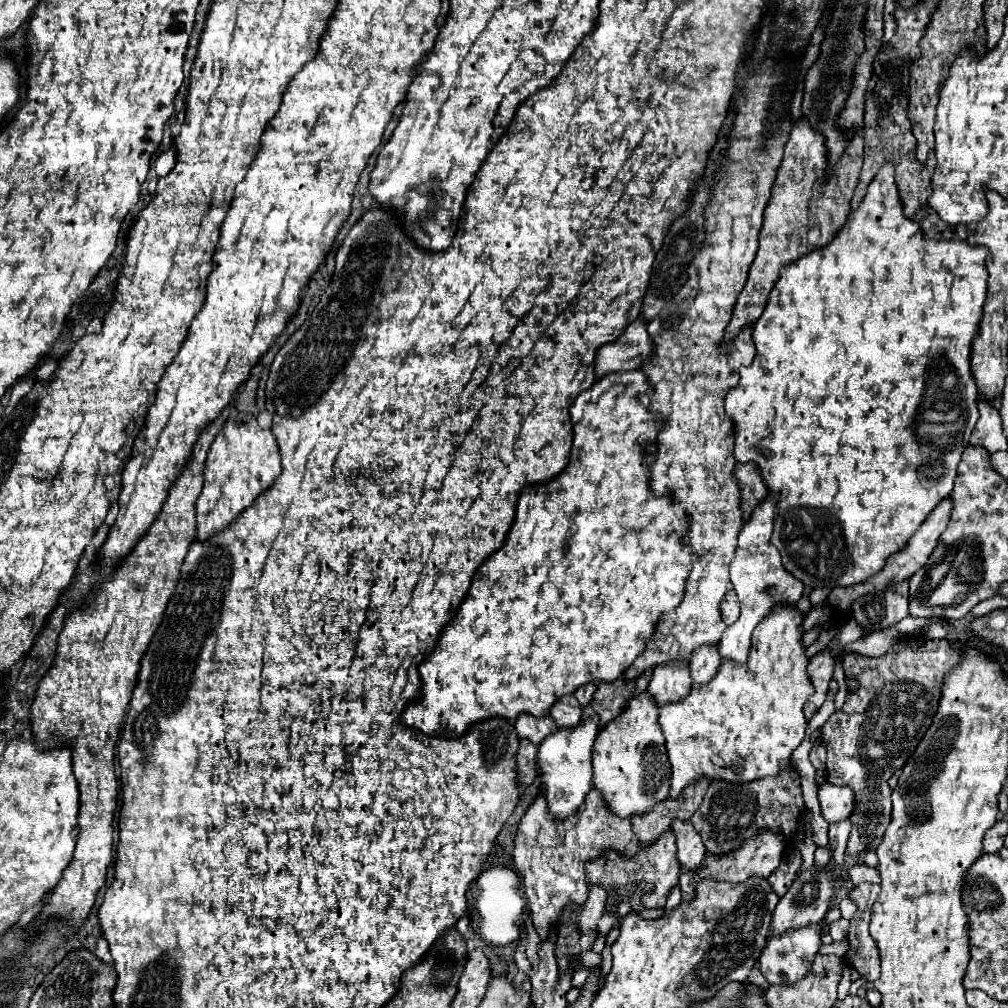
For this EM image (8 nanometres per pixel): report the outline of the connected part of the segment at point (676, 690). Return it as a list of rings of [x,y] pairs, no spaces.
[[[689,662],[685,666],[657,666],[649,682],[649,692],[655,696],[659,706],[681,702],[691,692]]]

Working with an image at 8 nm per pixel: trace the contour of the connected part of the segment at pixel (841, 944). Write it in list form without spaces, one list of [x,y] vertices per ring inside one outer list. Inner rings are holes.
[[[847,940],[833,942],[832,944],[829,945],[823,944],[819,949],[819,953],[823,955],[833,954],[841,958],[844,957],[846,954],[847,944],[848,944]]]

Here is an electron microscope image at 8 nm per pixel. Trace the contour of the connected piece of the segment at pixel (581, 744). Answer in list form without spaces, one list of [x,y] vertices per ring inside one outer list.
[[[593,714],[587,720],[581,720],[573,730],[557,730],[549,734],[537,754],[537,764],[541,772],[541,788],[545,790],[545,798],[549,804],[549,812],[555,818],[567,818],[571,816],[583,802],[585,794],[591,790],[591,752],[593,742],[599,732],[599,716]]]

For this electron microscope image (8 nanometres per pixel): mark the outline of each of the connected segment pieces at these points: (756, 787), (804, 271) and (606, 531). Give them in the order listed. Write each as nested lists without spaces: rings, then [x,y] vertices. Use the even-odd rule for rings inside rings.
[[[793,764],[785,766],[781,774],[773,778],[759,778],[753,782],[711,782],[697,814],[693,814],[691,824],[703,836],[703,844],[707,852],[723,854],[739,848],[745,838],[757,834],[761,828],[769,828],[785,834],[787,842],[791,842],[793,834],[799,828],[799,820],[805,814],[805,802],[801,792],[801,778]]]
[[[885,162],[881,166],[881,170],[877,172],[877,176],[873,178],[873,182],[869,184],[867,188],[867,194],[865,198],[861,200],[861,204],[849,212],[849,218],[841,230],[841,234],[837,234],[837,238],[833,238],[833,242],[829,242],[829,246],[823,246],[821,250],[813,250],[809,254],[805,254],[803,258],[799,258],[795,264],[791,262],[789,266],[785,266],[781,270],[781,276],[775,284],[775,288],[771,290],[769,294],[769,302],[761,314],[761,318],[753,324],[753,340],[755,340],[755,348],[757,348],[757,354],[755,354],[755,360],[751,366],[745,366],[739,370],[741,378],[739,378],[739,384],[727,392],[725,396],[725,410],[727,414],[731,416],[731,420],[735,422],[735,458],[737,462],[749,462],[749,460],[755,460],[761,468],[761,474],[763,474],[763,480],[769,488],[769,492],[775,492],[779,490],[779,496],[781,500],[785,498],[787,506],[785,510],[789,512],[789,532],[785,532],[785,536],[773,536],[773,544],[777,546],[777,550],[781,552],[781,560],[783,560],[783,566],[789,574],[793,574],[795,578],[799,578],[805,586],[853,586],[857,582],[863,582],[865,578],[869,578],[871,574],[879,572],[887,560],[887,556],[895,554],[897,550],[901,550],[907,540],[913,536],[913,532],[923,524],[923,520],[927,518],[927,514],[945,498],[951,494],[953,490],[953,482],[955,482],[955,474],[957,474],[957,464],[961,460],[961,454],[965,450],[965,446],[969,446],[969,436],[975,428],[975,422],[979,418],[979,410],[977,410],[977,404],[975,404],[975,398],[977,398],[977,384],[973,384],[973,374],[971,374],[971,342],[975,338],[975,334],[979,332],[979,320],[981,320],[981,314],[983,314],[983,304],[985,304],[985,298],[987,298],[987,272],[985,272],[985,256],[987,256],[987,250],[985,246],[969,246],[965,240],[925,240],[923,238],[923,230],[917,222],[909,220],[903,212],[903,204],[901,204],[901,198],[899,198],[899,190],[897,190],[897,184],[895,184],[895,178],[893,178],[893,172],[895,172],[895,164],[893,162]],[[931,452],[935,456],[935,452],[939,452],[939,458],[931,462]],[[793,508],[815,508],[815,520],[813,520],[813,532],[809,532],[809,528],[801,528],[799,526],[799,518],[793,516]],[[843,538],[845,538],[845,548],[847,548],[847,556],[849,556],[849,566],[845,566],[843,570]]]
[[[613,372],[601,376],[589,390],[581,392],[581,396],[571,406],[571,420],[573,420],[573,448],[571,448],[571,462],[567,468],[553,478],[547,484],[539,486],[527,486],[519,498],[515,522],[507,534],[507,540],[501,550],[493,552],[487,562],[475,572],[473,582],[465,594],[465,600],[457,612],[457,616],[447,624],[443,630],[443,636],[437,644],[437,648],[425,658],[425,662],[419,666],[421,680],[423,680],[423,696],[419,702],[413,702],[403,712],[401,720],[421,730],[429,736],[443,736],[443,738],[457,738],[467,732],[469,724],[483,720],[487,716],[505,716],[505,718],[517,718],[519,714],[527,712],[535,718],[541,718],[549,714],[549,708],[565,694],[573,694],[579,686],[587,682],[615,682],[631,664],[633,660],[645,650],[647,640],[651,638],[655,624],[663,612],[671,612],[681,604],[681,598],[685,594],[685,582],[689,576],[689,570],[695,566],[695,562],[701,558],[701,552],[693,550],[689,546],[689,516],[685,510],[681,510],[669,494],[657,498],[649,490],[649,466],[645,462],[643,450],[649,454],[655,452],[655,438],[663,430],[663,422],[657,420],[649,408],[645,408],[637,396],[639,394],[653,394],[653,386],[645,378],[645,372]]]

